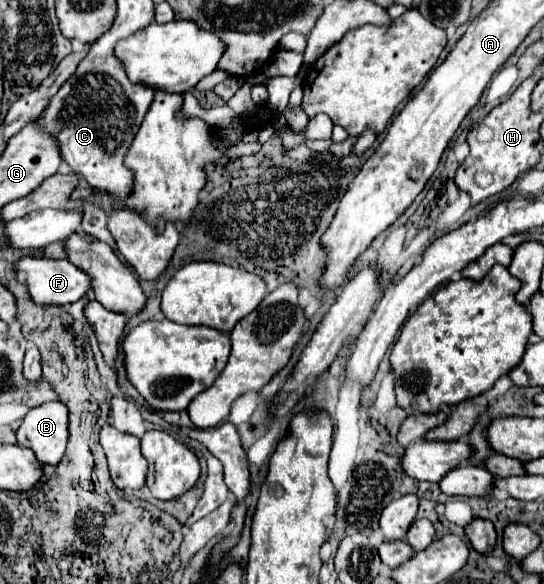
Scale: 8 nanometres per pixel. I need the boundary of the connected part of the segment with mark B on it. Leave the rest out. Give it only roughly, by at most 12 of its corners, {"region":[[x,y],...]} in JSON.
{"region":[[60,401],[32,407],[18,445],[58,465],[68,441]]}

